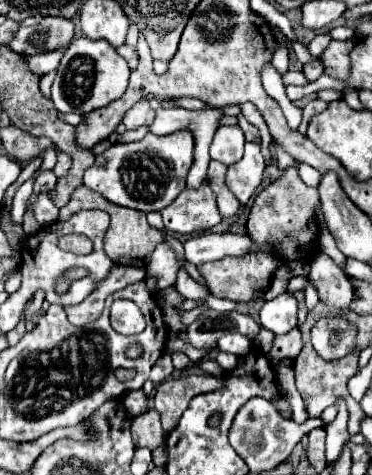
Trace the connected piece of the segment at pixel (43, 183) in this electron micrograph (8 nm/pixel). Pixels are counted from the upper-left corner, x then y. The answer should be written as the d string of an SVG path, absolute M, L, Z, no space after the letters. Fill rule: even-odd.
M50 170L42 172L34 182L34 192L46 192L46 190L54 188L54 184L56 184L56 176Z

